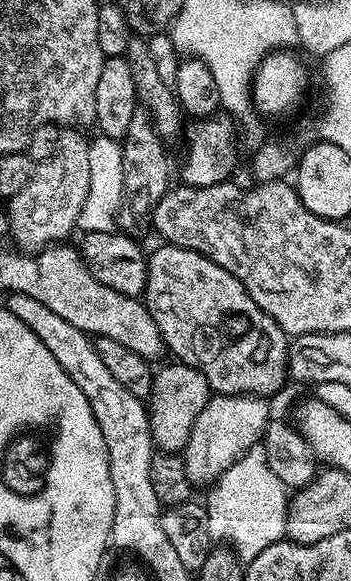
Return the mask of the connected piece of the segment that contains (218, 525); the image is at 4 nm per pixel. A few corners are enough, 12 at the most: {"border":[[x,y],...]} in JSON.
{"border":[[262,447],[208,489],[212,541],[249,563],[286,537],[289,490]]}

